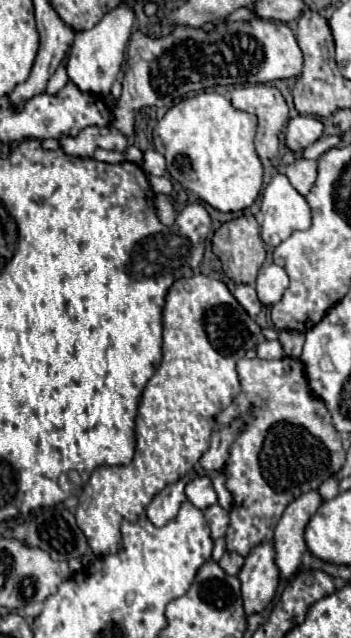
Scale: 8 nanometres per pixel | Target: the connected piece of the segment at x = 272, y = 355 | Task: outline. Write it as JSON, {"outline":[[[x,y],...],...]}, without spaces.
{"outline":[[[278,340],[262,342],[256,347],[256,353],[261,359],[280,359],[285,356]]]}

